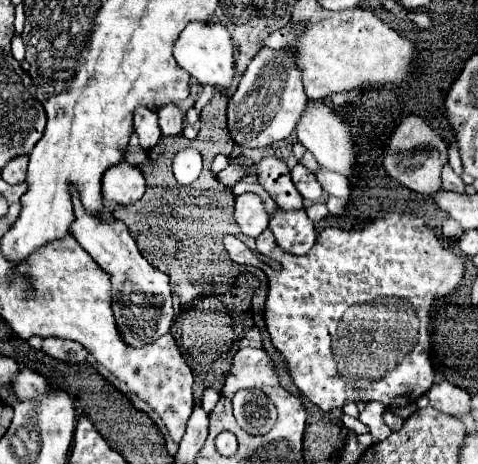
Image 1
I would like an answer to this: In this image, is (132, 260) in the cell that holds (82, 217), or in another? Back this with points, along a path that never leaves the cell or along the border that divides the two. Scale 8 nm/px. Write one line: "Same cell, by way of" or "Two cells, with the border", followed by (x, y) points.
Same cell, by way of (106, 241)

